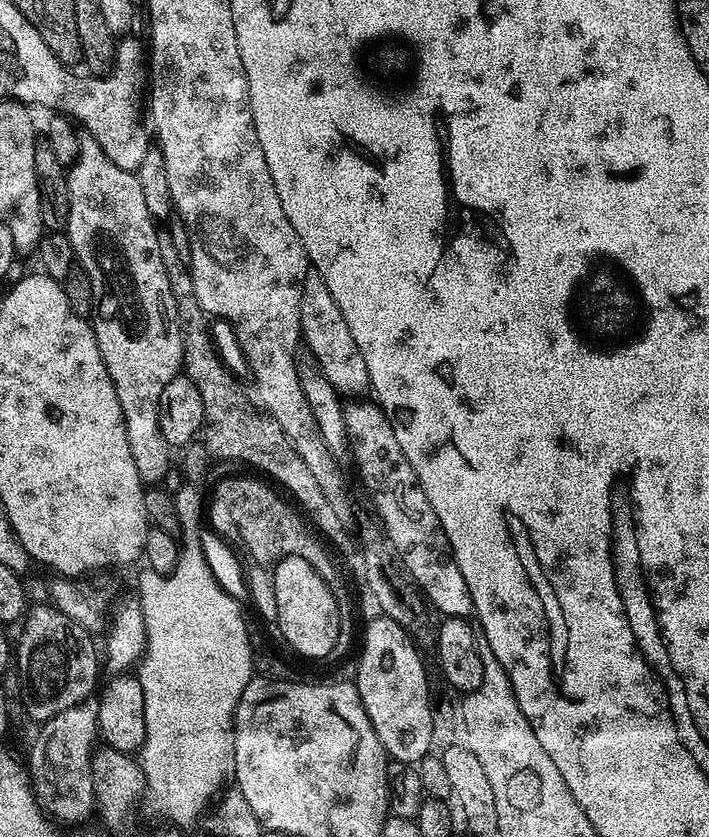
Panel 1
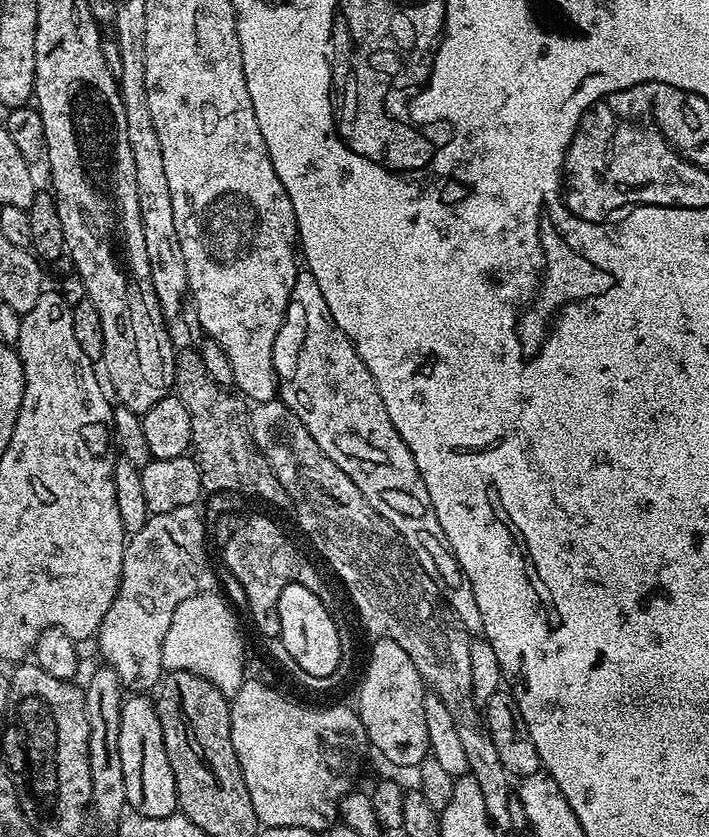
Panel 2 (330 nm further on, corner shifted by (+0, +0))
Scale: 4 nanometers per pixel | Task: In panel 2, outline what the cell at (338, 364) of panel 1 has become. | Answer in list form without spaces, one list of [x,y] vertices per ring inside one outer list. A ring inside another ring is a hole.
[[[307,270],[296,273],[294,290],[290,290],[290,302],[284,315],[282,326],[278,330],[278,338],[274,338],[274,354],[272,369],[278,381],[278,396],[284,405],[310,430],[310,438],[318,442],[318,446],[362,490],[366,502],[398,530],[398,534],[406,542],[413,558],[430,574],[436,584],[441,598],[448,603],[452,613],[460,619],[462,626],[470,634],[483,633],[482,614],[478,611],[478,602],[474,602],[474,590],[470,590],[470,578],[462,570],[446,533],[442,530],[442,522],[438,522],[438,514],[434,514],[434,502],[430,502],[430,494],[426,494],[426,482],[422,482],[422,474],[418,474],[418,466],[414,462],[414,454],[402,442],[398,430],[394,430],[394,422],[390,422],[390,414],[386,414],[386,405],[382,403],[382,394],[378,394],[378,386],[366,370],[366,362],[358,354],[358,350],[350,342],[350,338],[334,322],[330,314],[330,306],[326,306],[326,298],[322,298],[322,290]]]

